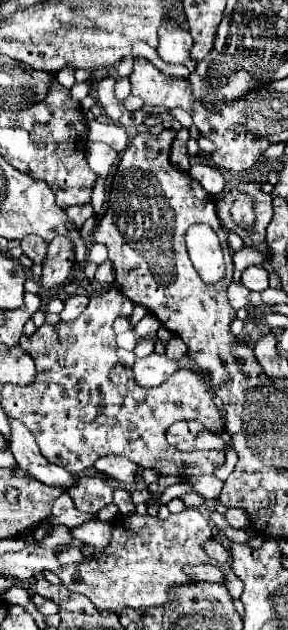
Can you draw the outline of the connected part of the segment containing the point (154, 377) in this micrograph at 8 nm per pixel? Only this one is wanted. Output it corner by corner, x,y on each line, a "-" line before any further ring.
151,354
147,358
137,358
133,364
135,382
143,388
161,386
177,370
179,370
179,364
175,360
169,360
167,356
157,356
157,354

